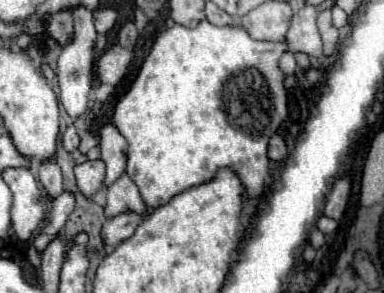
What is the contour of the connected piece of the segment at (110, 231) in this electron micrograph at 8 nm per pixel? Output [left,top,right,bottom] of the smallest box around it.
[101,212,143,246]

